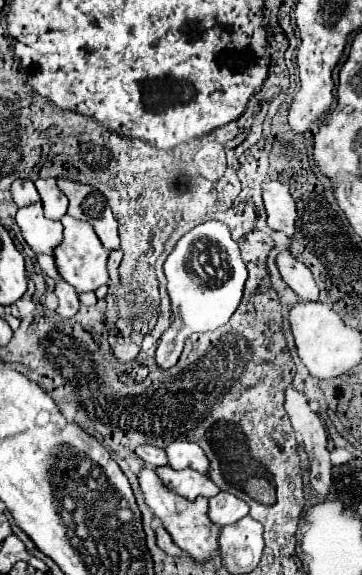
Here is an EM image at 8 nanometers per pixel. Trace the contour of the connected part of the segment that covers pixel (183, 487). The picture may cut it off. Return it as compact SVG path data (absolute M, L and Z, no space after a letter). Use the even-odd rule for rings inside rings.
M161 466L157 468L157 476L163 478L165 486L169 490L173 490L175 494L187 498L187 500L195 500L197 496L205 496L211 498L219 492L219 488L203 474L199 474L197 470L173 470L171 466Z

